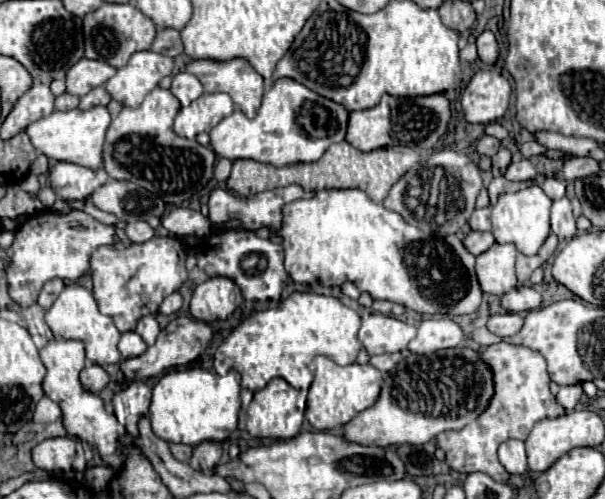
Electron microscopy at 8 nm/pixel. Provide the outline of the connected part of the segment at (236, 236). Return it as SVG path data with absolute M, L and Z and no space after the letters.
M228 231L224 235L212 233L204 241L204 245L198 249L196 259L198 259L198 267L208 277L230 277L242 289L242 295L248 301L278 301L280 293L284 289L284 281L288 279L288 275L284 271L284 251L282 251L282 247L272 243L270 239L258 237L254 231Z

